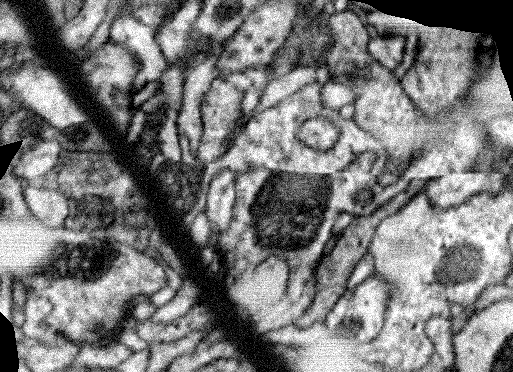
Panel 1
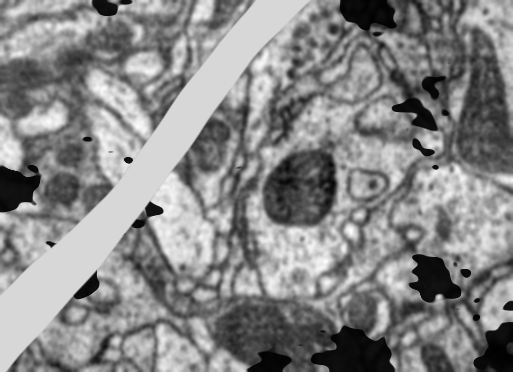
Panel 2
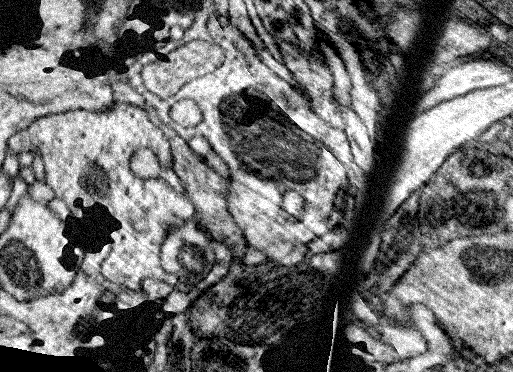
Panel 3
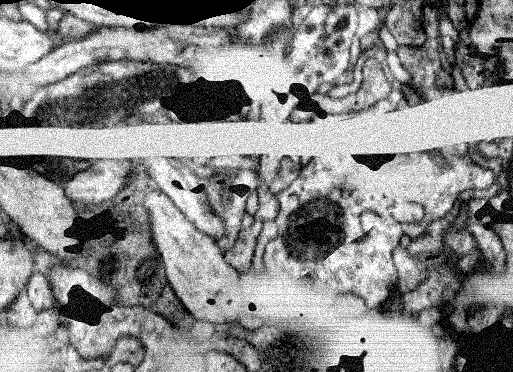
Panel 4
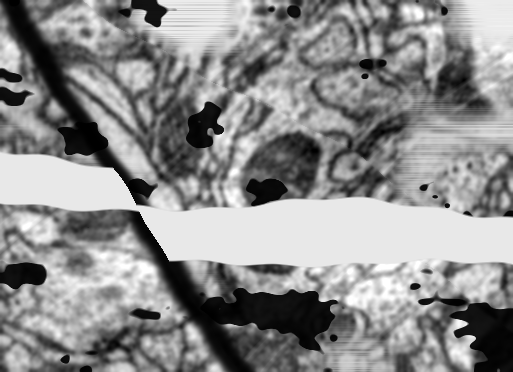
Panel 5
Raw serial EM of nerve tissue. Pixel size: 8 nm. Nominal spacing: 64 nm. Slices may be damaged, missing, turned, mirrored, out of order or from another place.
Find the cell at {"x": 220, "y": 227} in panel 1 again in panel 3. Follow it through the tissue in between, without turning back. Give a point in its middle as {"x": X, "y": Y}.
{"x": 362, "y": 151}

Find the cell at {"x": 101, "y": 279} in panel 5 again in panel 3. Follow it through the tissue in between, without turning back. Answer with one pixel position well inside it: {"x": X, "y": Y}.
{"x": 474, "y": 290}

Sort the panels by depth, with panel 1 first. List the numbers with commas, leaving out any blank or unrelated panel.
1, 3, 5, 2, 4

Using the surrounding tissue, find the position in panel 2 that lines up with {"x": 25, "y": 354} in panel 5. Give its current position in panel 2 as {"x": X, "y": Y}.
{"x": 27, "y": 361}

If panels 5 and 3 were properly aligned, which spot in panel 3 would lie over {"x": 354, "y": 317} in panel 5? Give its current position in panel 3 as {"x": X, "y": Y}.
{"x": 178, "y": 248}

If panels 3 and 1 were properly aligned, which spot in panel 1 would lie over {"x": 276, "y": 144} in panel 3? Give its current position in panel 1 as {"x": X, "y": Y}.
{"x": 287, "y": 213}

